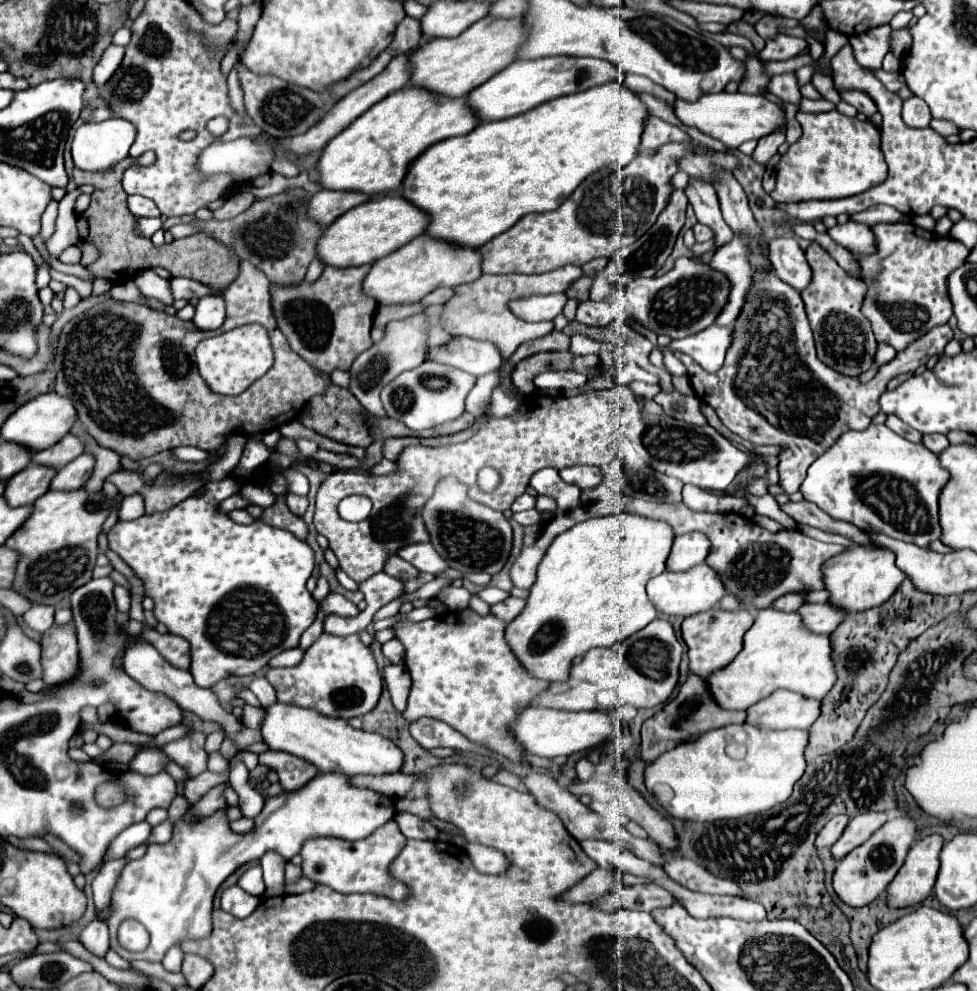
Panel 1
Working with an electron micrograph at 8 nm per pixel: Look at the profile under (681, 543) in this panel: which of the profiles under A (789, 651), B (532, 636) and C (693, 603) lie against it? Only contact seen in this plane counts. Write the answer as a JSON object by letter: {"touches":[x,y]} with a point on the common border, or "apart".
{"A":"apart","B":{"touches":[669,552]},"C":{"touches":[686,569]}}

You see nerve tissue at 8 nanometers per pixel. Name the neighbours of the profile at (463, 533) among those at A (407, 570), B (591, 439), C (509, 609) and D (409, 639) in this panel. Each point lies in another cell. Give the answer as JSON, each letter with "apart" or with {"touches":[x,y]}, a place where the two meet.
{"A":"apart","B":{"touches":[468,496]},"C":"apart","D":"apart"}

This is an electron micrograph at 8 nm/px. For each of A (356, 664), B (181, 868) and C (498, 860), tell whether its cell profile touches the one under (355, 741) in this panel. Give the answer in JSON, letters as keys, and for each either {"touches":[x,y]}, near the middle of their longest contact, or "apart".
{"A":{"touches":[312,708]},"B":{"touches":[334,771]},"C":"apart"}

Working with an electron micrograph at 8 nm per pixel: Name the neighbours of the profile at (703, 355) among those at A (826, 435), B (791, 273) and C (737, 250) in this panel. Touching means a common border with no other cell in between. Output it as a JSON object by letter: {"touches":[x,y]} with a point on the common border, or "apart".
{"A":{"touches":[700,365]},"B":"apart","C":{"touches":[723,325]}}

